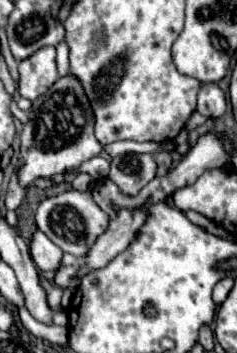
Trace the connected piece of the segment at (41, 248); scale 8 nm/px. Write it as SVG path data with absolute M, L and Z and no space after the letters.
M35 232L31 238L31 254L35 254L35 266L39 270L57 270L61 264L63 250L55 246L43 232Z

